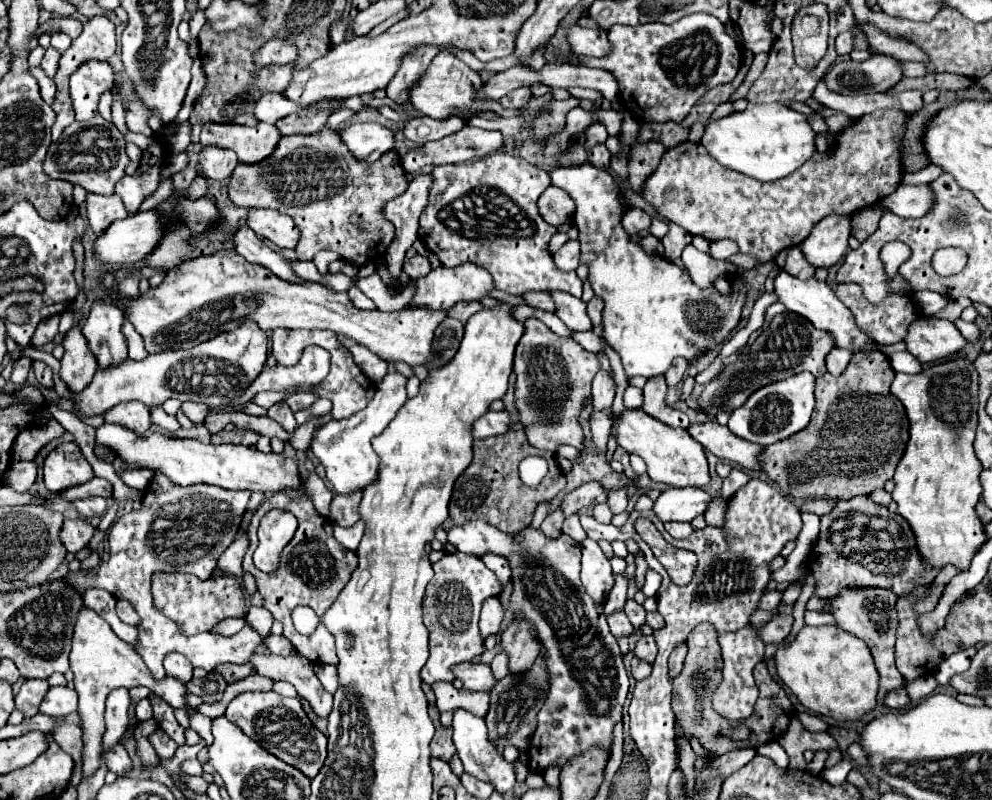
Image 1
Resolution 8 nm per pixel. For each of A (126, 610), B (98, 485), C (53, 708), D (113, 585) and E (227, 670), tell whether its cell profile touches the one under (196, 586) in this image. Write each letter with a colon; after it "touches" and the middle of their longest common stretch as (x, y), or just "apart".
A: apart
B: apart
C: apart
D: touches (175, 622)
E: apart

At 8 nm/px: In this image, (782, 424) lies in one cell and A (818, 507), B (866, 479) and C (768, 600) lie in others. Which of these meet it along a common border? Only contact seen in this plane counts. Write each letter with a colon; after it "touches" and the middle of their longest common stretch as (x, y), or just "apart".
A: apart
B: touches (806, 424)
C: apart

